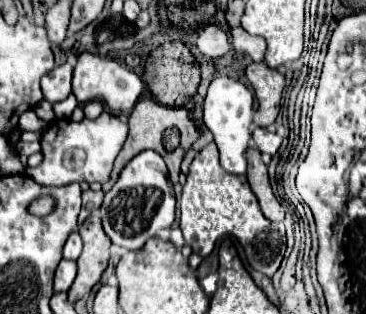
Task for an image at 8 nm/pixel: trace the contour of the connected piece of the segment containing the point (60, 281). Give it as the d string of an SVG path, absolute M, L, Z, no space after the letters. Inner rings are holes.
M62 260L54 276L54 292L68 292L74 278L76 278L76 262Z

